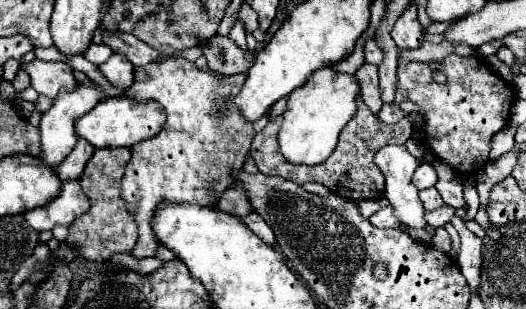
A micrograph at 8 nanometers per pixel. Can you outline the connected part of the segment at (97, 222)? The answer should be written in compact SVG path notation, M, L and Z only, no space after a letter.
M101 148L101 150L95 150L95 156L85 166L85 172L79 184L91 200L91 210L79 216L69 226L69 236L67 236L67 242L77 246L81 258L105 262L113 254L131 252L137 242L137 224L133 216L127 212L125 200L121 198L121 178L129 158L131 158L131 152L127 148Z

